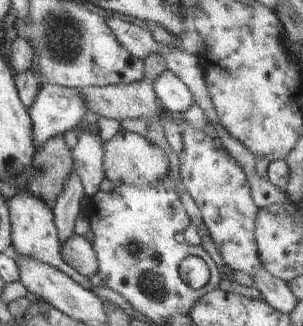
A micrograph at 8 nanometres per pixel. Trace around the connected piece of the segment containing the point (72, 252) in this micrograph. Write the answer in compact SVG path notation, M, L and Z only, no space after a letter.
M75 234L69 242L61 245L61 258L69 267L87 278L98 273L95 251L85 237Z

